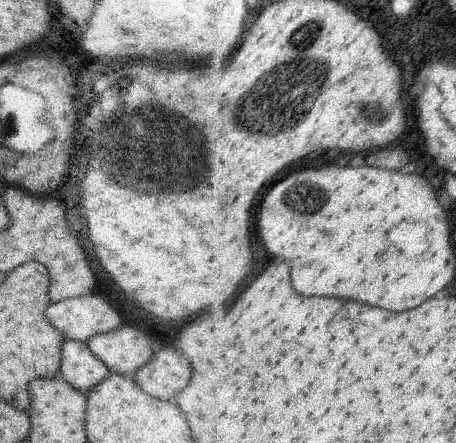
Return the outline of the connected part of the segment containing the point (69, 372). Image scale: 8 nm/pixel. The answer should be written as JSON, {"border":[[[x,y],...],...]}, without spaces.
{"border":[[[65,341],[62,345],[59,378],[78,392],[87,395],[109,375],[109,370],[90,352],[87,343]]]}

